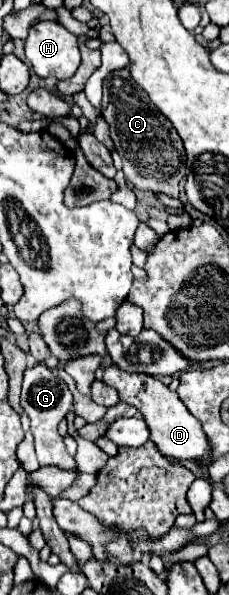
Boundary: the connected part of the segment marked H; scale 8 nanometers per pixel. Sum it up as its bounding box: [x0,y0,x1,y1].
[26,21,80,79]

